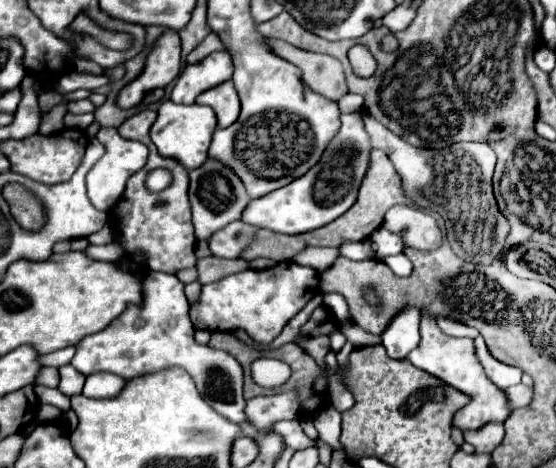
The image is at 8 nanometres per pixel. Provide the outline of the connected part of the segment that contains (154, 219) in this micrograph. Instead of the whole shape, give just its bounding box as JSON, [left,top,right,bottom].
[111,110,196,274]

